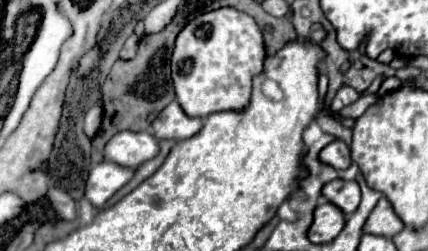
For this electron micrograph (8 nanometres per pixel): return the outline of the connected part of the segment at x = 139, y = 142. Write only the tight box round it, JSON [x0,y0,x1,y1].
[104,131,158,169]

